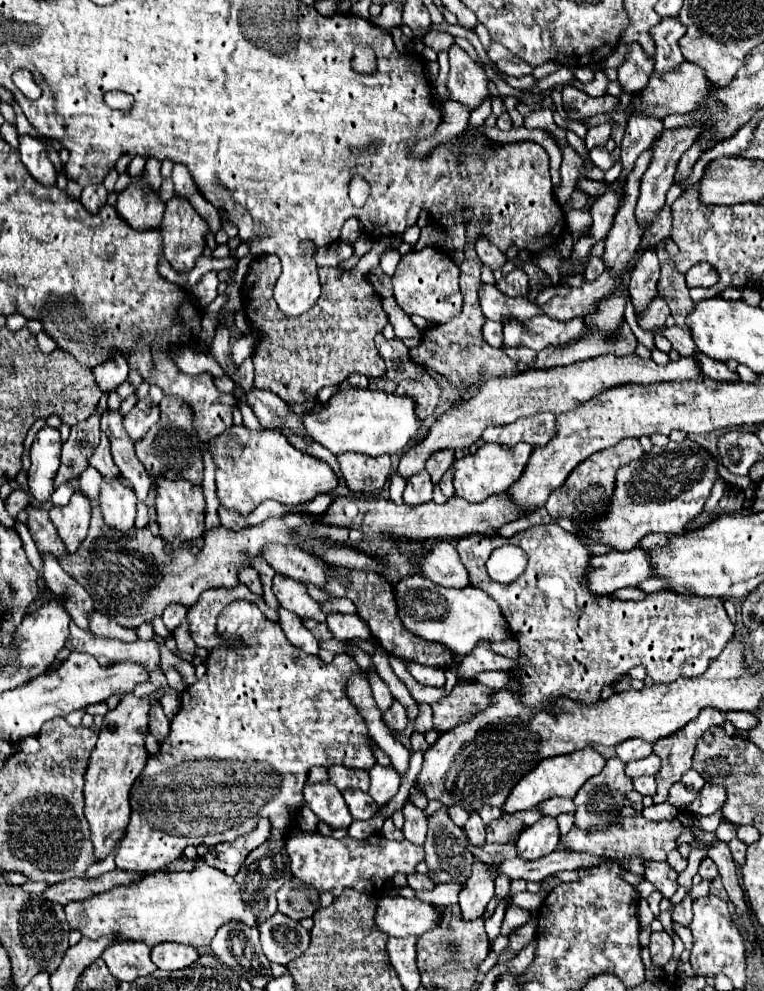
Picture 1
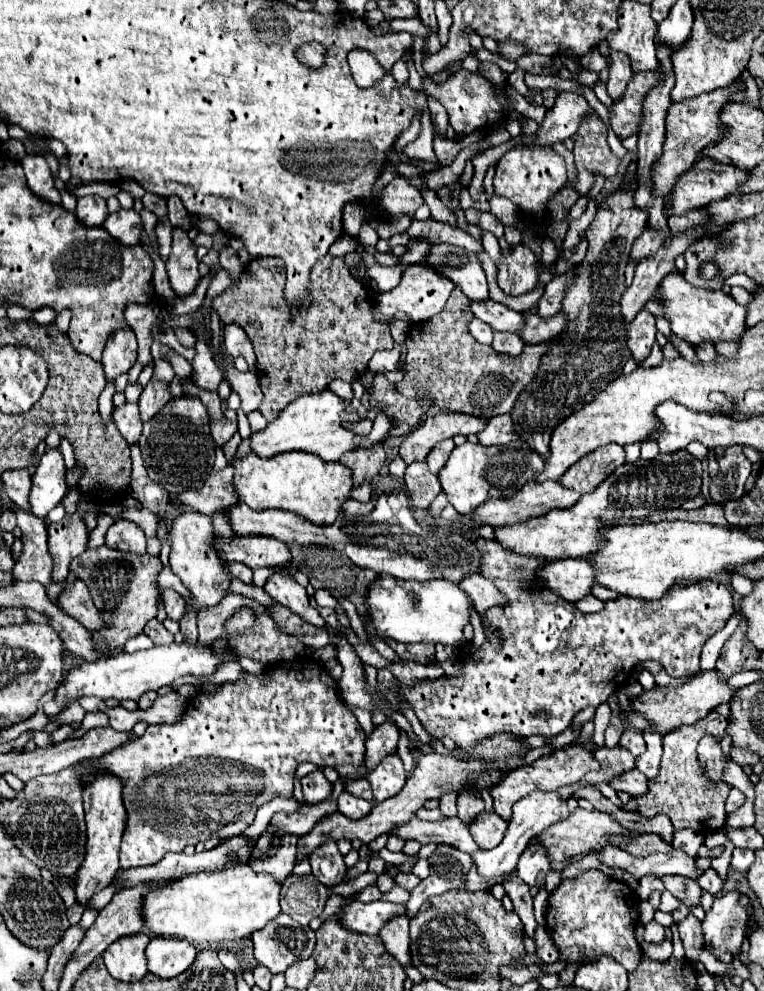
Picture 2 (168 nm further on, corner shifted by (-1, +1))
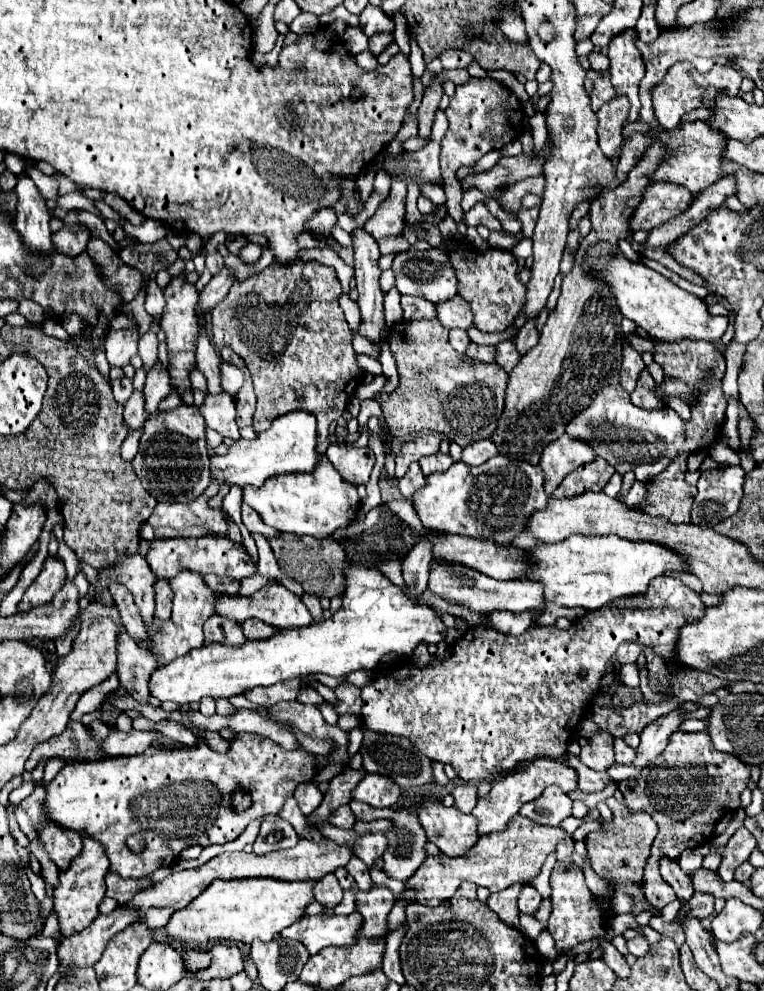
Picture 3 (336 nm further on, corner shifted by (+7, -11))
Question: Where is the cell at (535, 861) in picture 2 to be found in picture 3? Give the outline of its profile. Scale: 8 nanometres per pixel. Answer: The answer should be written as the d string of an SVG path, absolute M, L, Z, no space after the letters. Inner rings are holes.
M524 884L522 890L520 890L520 896L518 896L518 908L520 908L520 912L524 912L524 914L532 914L532 912L538 910L540 900L542 900L542 898L540 898L540 894L536 892L536 888L530 886L530 884Z

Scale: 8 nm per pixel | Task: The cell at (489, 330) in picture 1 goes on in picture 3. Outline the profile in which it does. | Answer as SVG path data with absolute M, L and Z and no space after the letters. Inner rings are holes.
M460 328L450 330L450 344L452 344L452 348L454 348L456 352L462 352L462 354L464 354L470 342L472 342L472 340L470 340L470 336L468 336L466 332L462 332Z

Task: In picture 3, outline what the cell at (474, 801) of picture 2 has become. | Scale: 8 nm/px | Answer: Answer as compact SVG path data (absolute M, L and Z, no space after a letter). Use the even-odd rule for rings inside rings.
M456 786L452 796L454 796L454 808L464 814L470 814L472 808L476 806L476 786Z

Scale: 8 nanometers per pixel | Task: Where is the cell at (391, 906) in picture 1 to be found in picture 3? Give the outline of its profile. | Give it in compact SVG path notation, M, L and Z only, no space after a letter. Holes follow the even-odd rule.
M352 912L348 916L316 914L316 916L304 916L302 920L284 928L282 936L302 942L310 954L316 954L328 946L356 944L358 942L356 934L360 932L360 928L362 928L362 916L358 912Z

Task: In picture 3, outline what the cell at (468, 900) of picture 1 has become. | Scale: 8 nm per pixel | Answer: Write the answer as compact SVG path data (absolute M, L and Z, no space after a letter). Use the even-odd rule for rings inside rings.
M548 786L540 798L526 802L520 808L520 816L532 818L532 822L542 826L560 826L560 822L568 818L570 812L572 800L556 786Z

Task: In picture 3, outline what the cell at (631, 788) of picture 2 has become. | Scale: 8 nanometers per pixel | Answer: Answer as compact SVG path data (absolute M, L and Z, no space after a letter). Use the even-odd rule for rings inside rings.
M568 756L568 762L572 764L572 768L578 770L578 788L582 792L600 792L606 788L606 784L612 782L612 778L606 772L594 772L590 768L586 768L578 756Z

